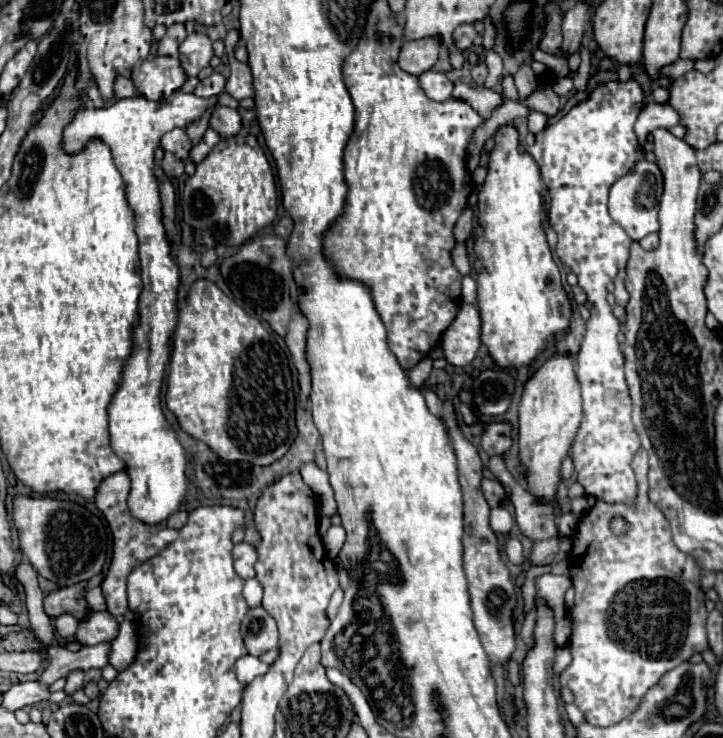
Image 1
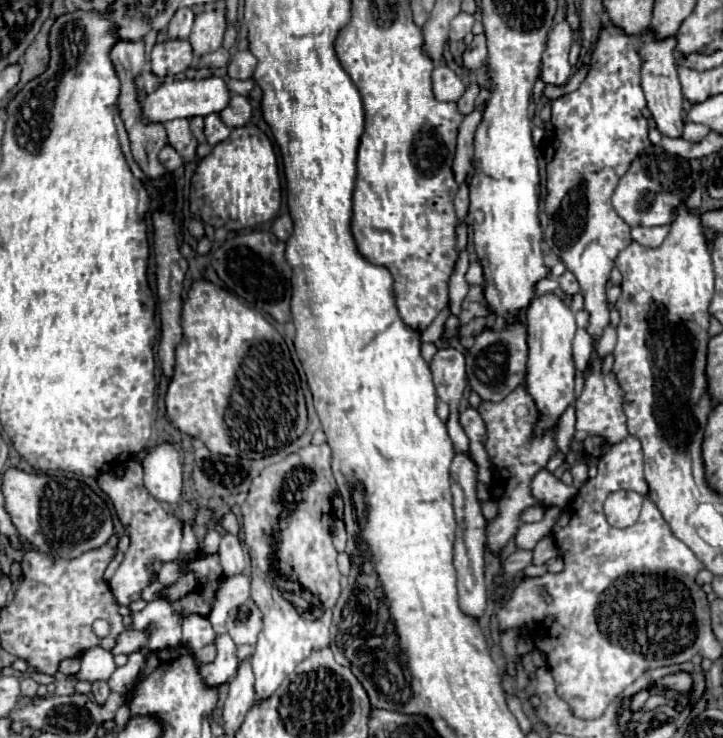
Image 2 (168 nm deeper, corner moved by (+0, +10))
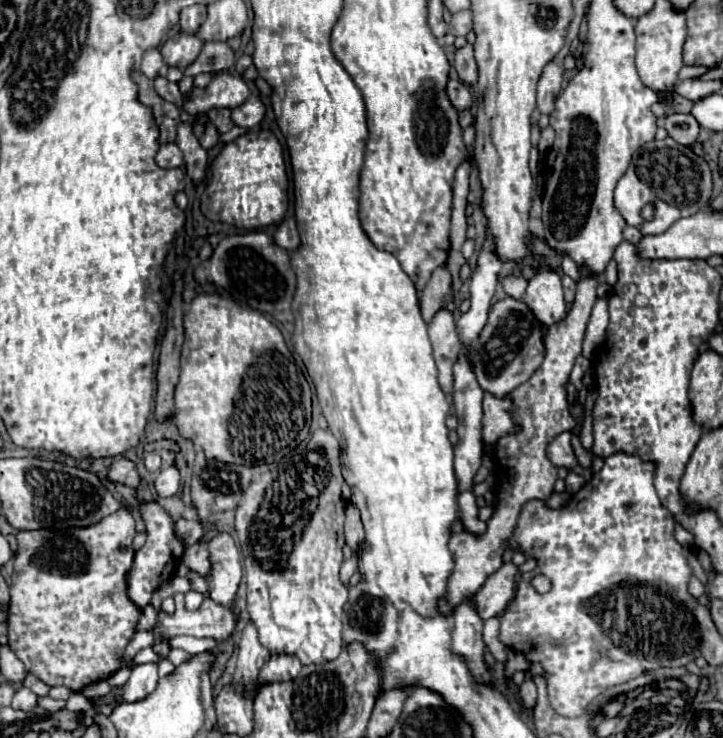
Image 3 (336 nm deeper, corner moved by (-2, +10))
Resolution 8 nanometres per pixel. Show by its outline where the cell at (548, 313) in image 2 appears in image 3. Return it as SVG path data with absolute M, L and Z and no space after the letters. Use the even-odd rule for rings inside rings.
M543 266L531 280L525 292L525 304L531 308L543 328L559 324L567 316L561 278L557 272Z

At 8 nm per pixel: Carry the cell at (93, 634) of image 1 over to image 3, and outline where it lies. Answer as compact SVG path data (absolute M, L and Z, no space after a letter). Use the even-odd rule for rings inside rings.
M149 604L147 608L141 610L141 620L137 624L137 630L151 630L151 626L155 624L155 618L157 618L157 610Z

